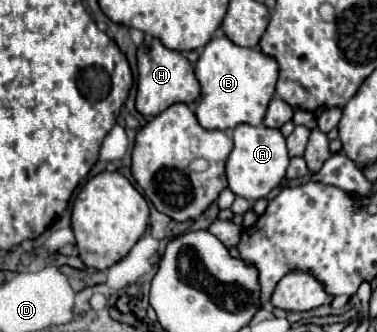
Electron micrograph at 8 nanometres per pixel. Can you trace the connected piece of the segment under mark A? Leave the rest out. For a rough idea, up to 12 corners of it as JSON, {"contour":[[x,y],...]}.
{"contour":[[238,124],[228,188],[248,202],[284,180],[278,128]]}

